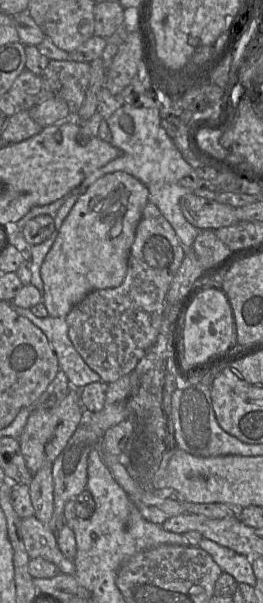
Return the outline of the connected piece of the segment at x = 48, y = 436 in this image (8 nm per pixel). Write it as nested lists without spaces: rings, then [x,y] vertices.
[[[71,387],[65,399],[56,407],[34,409],[30,413],[19,437],[19,444],[26,466],[32,475],[41,468],[52,465],[75,432],[84,411],[82,389]]]

